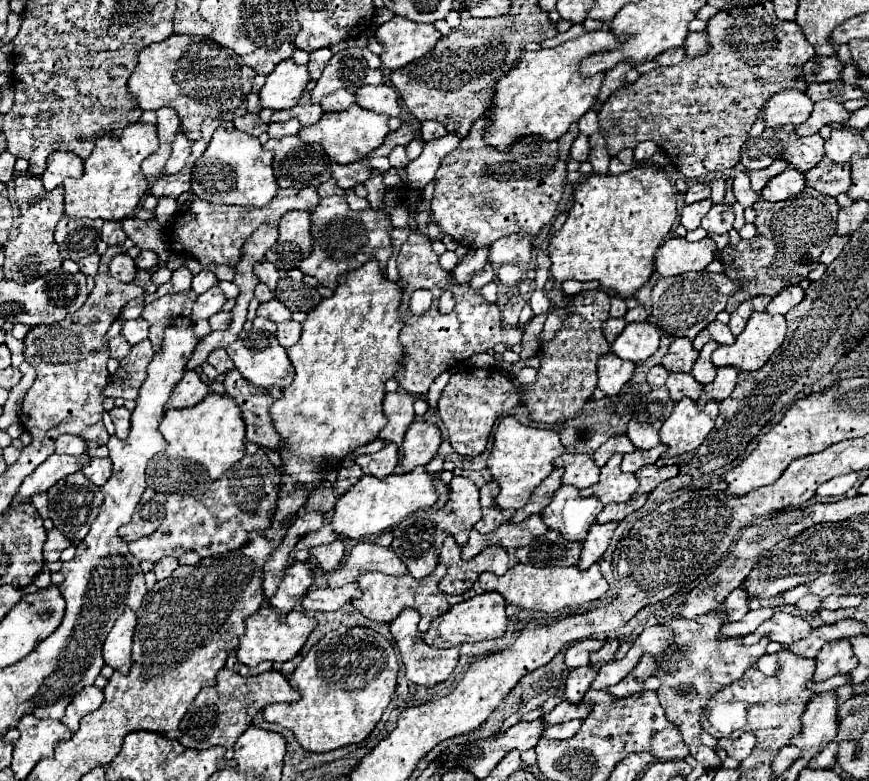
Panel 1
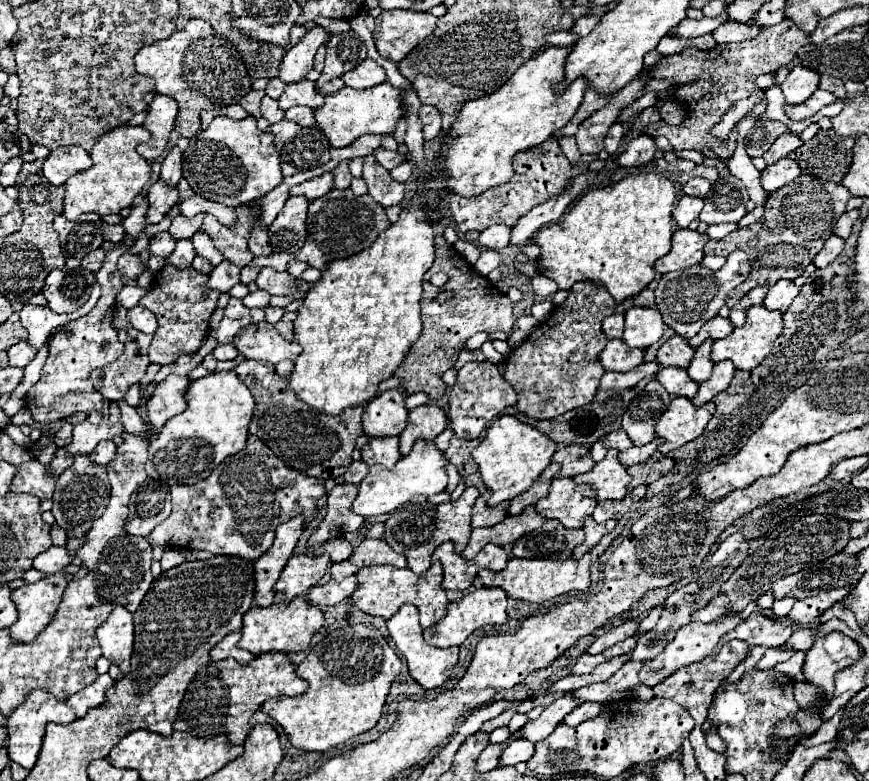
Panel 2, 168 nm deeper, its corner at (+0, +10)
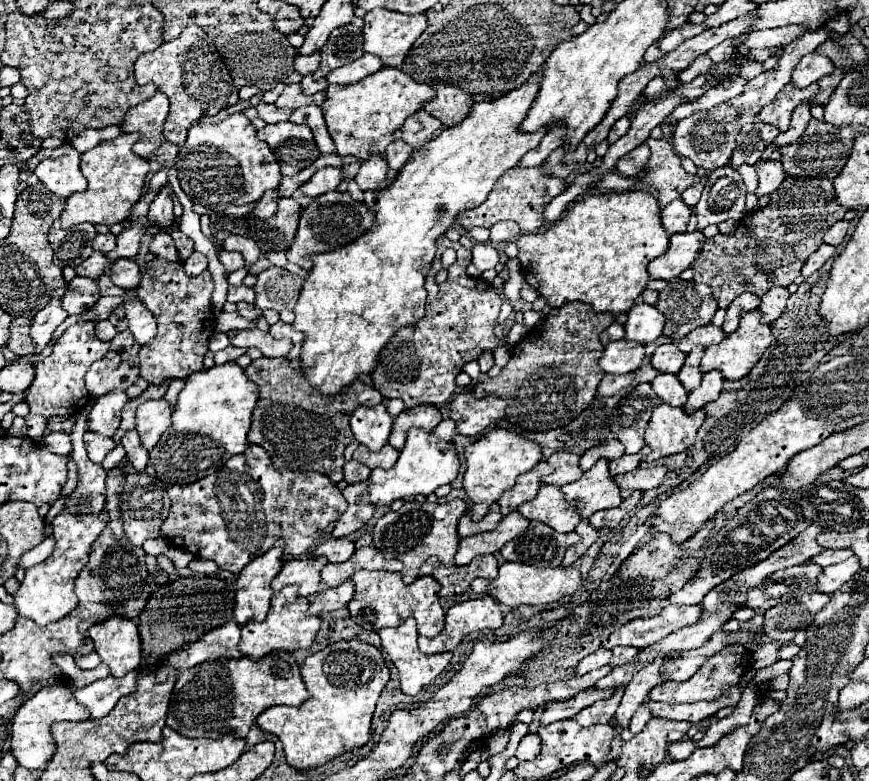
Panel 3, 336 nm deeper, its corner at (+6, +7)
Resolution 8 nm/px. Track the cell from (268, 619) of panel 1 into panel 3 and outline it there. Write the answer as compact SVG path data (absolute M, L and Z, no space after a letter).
M286 588L272 596L272 606L264 622L250 620L242 626L242 640L240 640L238 650L242 652L242 656L248 656L250 660L260 660L262 656L274 650L294 652L300 648L308 648L314 642L318 628L320 628L320 618L308 614L308 600L296 596L292 588Z

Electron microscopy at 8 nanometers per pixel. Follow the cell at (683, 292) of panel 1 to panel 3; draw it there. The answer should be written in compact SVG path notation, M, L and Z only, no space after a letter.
M674 278L660 290L656 308L666 318L664 334L672 340L680 340L694 328L710 324L718 304L714 302L710 286Z

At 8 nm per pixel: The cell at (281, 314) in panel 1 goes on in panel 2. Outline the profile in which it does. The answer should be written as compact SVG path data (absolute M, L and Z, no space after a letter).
M254 291L254 293L248 293L248 295L244 297L244 305L248 305L250 309L252 309L252 307L264 309L264 307L268 305L268 301L270 301L270 295L268 295L266 291Z

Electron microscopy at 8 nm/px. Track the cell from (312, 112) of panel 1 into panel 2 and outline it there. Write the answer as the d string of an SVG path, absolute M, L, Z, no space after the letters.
M302 79L300 83L290 83L282 97L278 99L278 105L286 111L290 109L292 105L306 105L306 107L312 107L312 109L318 109L322 107L324 103L324 97L316 91L316 83L314 81L308 81L308 79Z

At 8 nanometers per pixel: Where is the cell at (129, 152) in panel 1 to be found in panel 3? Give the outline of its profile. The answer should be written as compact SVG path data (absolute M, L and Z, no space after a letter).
M138 132L120 134L116 140L100 142L98 146L82 154L80 168L88 180L88 188L84 192L70 194L70 198L66 198L66 208L60 216L62 228L70 228L80 222L112 226L130 216L132 206L142 196L144 180L148 174L148 162L132 152L132 144L138 140L138 136L140 136Z

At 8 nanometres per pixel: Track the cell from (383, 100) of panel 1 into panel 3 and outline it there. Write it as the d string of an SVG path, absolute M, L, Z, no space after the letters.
M364 54L362 58L338 68L338 70L332 70L326 80L330 84L354 84L354 82L360 82L362 78L368 78L368 74L374 74L378 70L382 70L384 64L378 56L374 54Z

